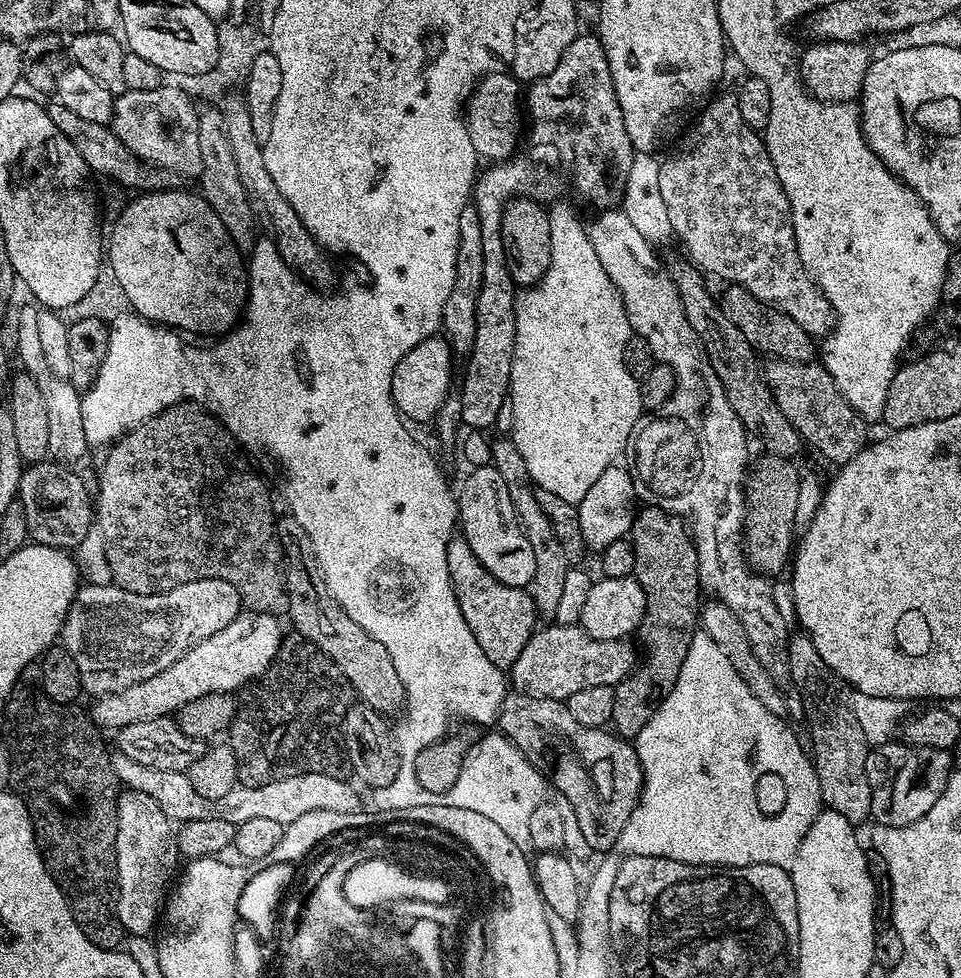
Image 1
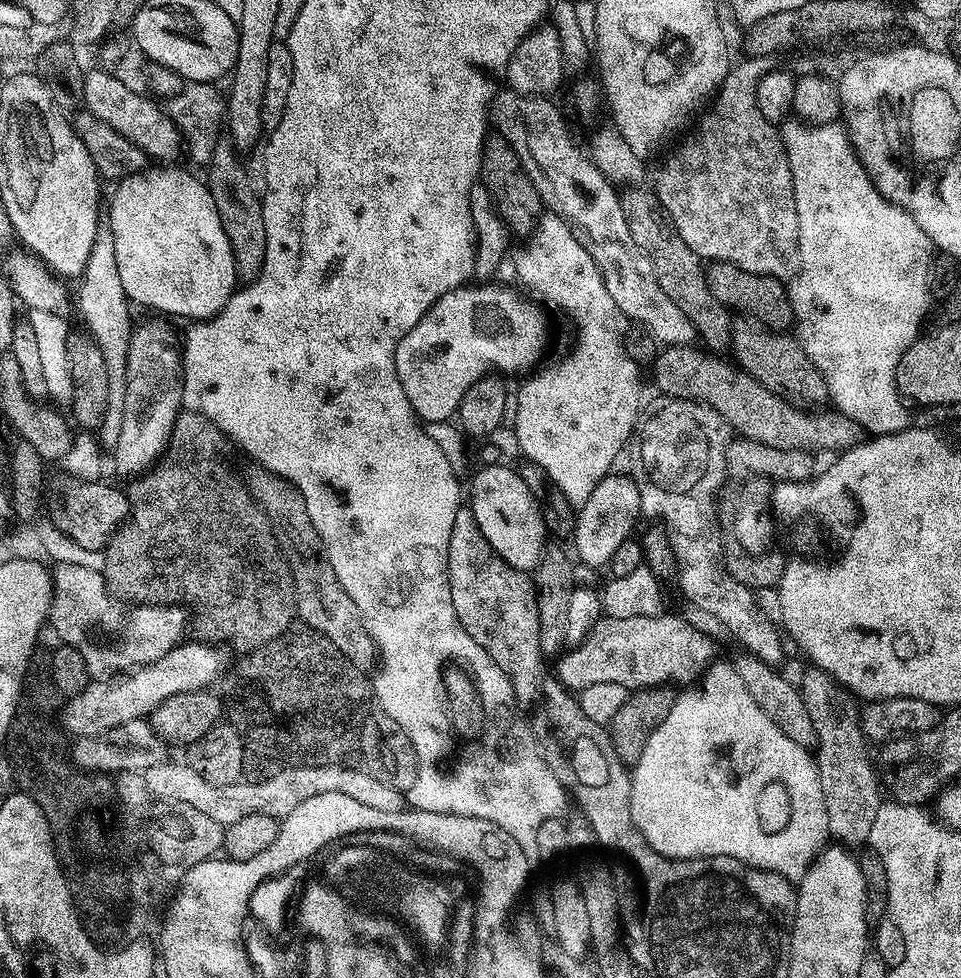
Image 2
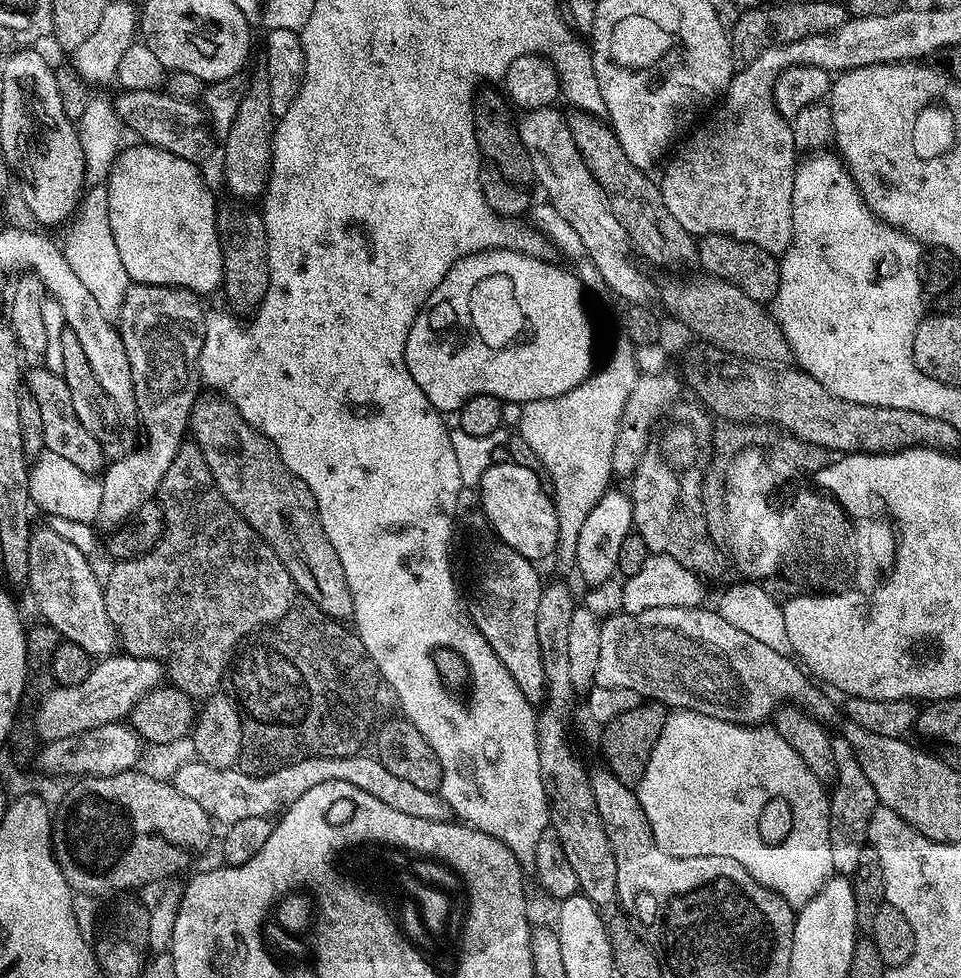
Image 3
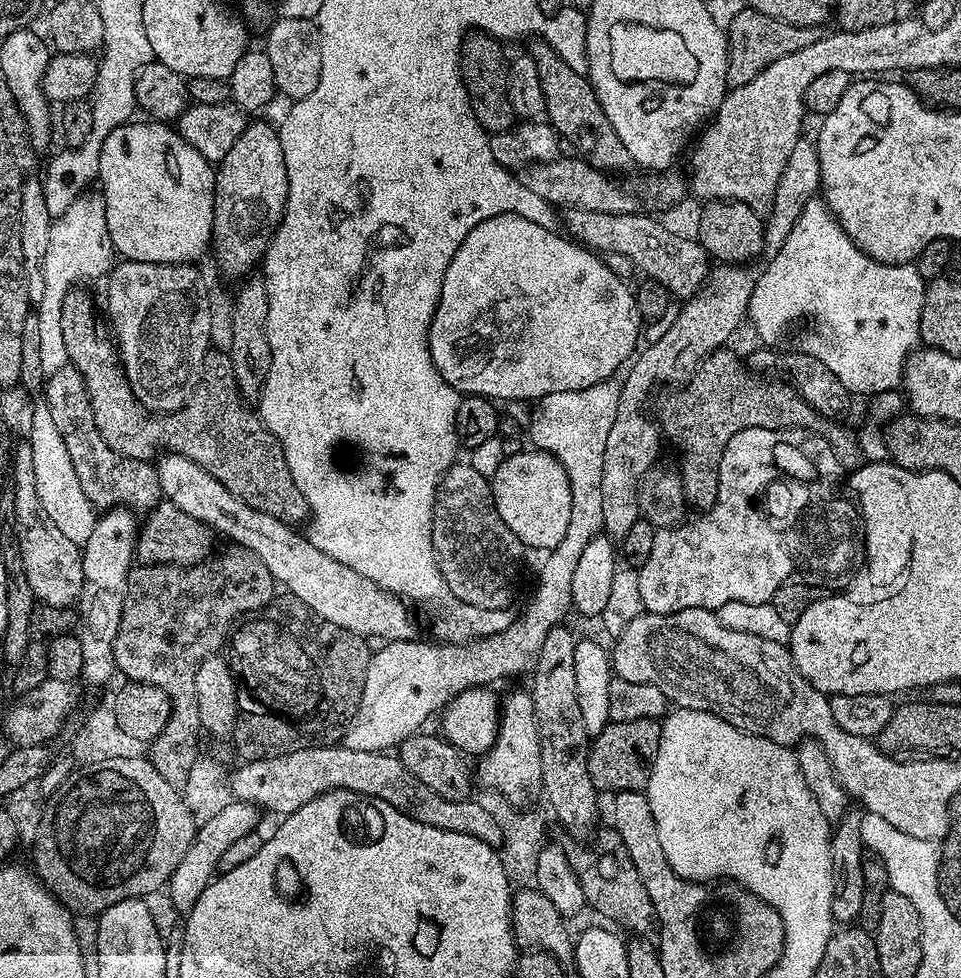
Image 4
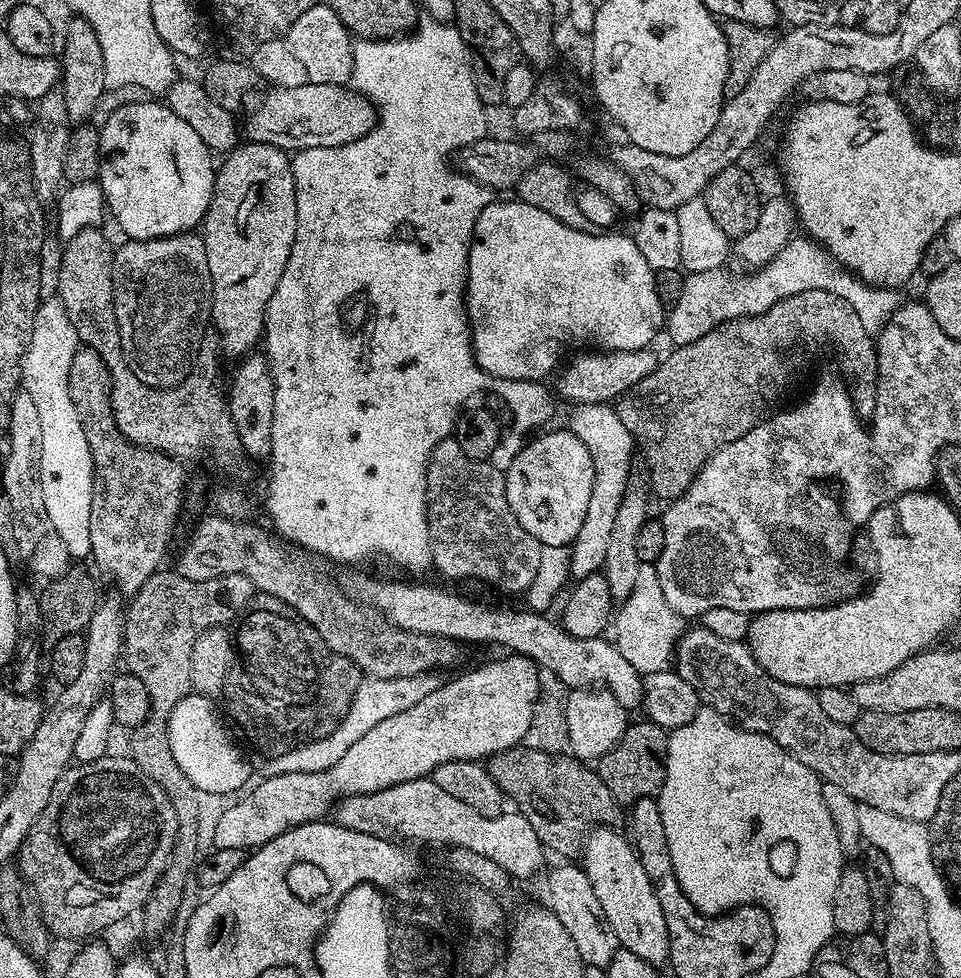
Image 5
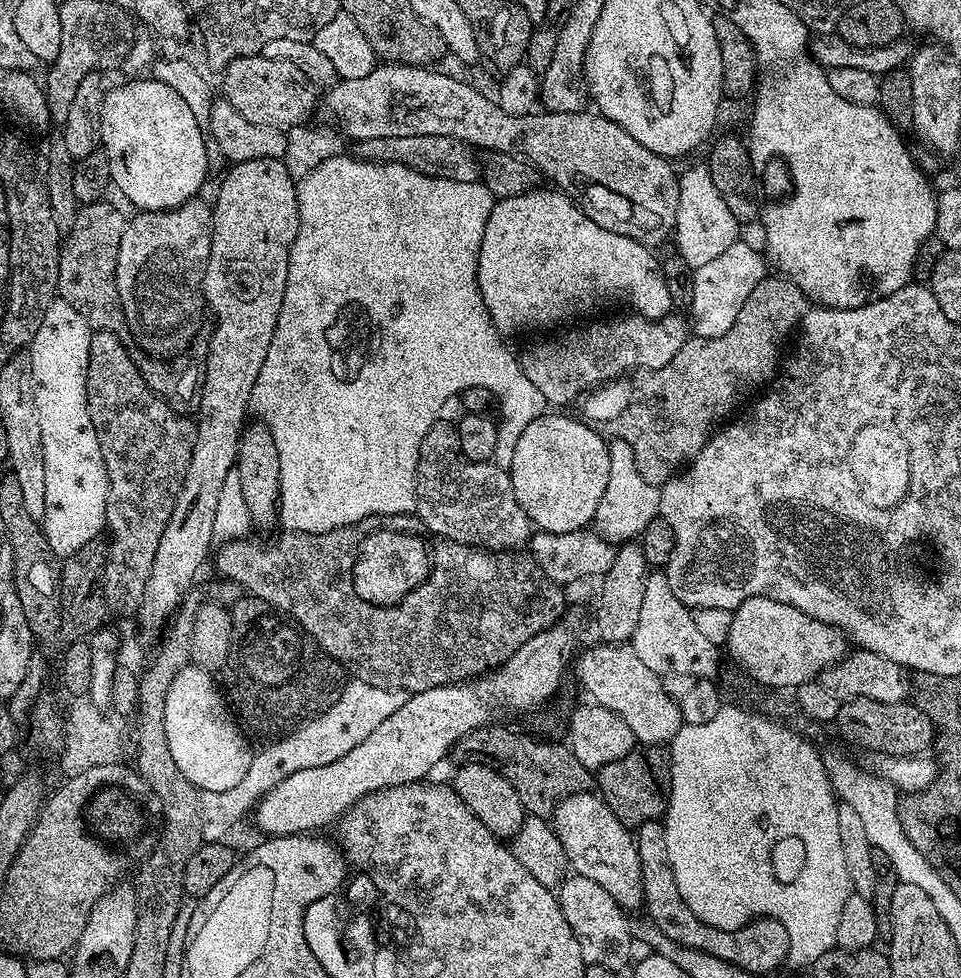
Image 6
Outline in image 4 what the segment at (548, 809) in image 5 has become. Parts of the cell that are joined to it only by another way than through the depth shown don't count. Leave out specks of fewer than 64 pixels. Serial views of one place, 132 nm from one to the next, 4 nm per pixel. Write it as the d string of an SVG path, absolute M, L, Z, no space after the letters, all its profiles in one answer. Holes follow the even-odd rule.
M615 830L608 832L597 831L591 841L592 848L568 848L566 855L568 864L574 870L578 882L582 886L584 903L593 908L600 916L605 916L613 925L624 928L637 928L644 932L653 927L654 913L652 903L646 894L646 886L622 842L622 838Z

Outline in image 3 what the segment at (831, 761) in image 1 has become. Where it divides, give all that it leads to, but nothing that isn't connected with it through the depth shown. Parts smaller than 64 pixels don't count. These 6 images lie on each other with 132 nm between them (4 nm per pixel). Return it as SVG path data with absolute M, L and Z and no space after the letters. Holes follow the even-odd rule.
M842 738L833 739L832 749L836 759L836 779L826 800L826 815L830 818L830 862L833 873L851 878L858 870L858 858L868 844L868 823L878 807L874 786L862 774L862 766L854 750Z

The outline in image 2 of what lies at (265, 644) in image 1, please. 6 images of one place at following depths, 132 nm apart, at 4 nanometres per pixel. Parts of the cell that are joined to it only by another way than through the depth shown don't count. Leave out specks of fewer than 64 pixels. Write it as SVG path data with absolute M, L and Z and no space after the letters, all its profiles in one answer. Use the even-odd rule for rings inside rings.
M177 644L170 650L170 654L162 654L162 658L156 662L144 664L127 674L93 679L77 696L71 697L63 705L58 720L63 731L73 732L73 737L103 736L114 730L114 726L151 717L154 709L166 702L166 698L181 694L181 689L202 684L212 676L212 672L212 655L208 655L203 648L181 648Z

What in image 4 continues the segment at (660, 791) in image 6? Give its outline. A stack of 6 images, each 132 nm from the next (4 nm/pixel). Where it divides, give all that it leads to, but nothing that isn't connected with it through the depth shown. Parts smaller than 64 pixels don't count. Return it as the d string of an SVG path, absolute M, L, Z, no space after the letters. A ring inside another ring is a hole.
M634 718L614 720L598 733L588 749L588 769L594 786L601 793L644 792L660 745L660 720Z

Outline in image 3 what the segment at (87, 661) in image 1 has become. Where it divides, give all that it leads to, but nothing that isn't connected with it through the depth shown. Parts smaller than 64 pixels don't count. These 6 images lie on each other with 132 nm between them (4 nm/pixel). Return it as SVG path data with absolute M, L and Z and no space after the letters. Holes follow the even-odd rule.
M51 526L33 527L30 538L30 570L28 571L27 587L32 588L32 596L40 607L43 619L59 630L63 639L74 642L74 646L82 646L94 658L103 658L117 647L116 628L110 622L104 605L104 589L101 581L96 581L96 572L88 565L89 557L78 550L71 542L66 542Z

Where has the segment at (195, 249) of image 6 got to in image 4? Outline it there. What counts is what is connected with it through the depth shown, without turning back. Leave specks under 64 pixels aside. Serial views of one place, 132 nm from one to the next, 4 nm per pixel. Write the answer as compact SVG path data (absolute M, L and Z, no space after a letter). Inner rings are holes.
M121 259L111 269L108 282L108 316L116 331L115 343L125 376L132 392L141 404L153 414L177 412L192 388L200 364L204 343L213 343L212 304L208 301L208 288L200 281L200 272L195 263L155 264Z

